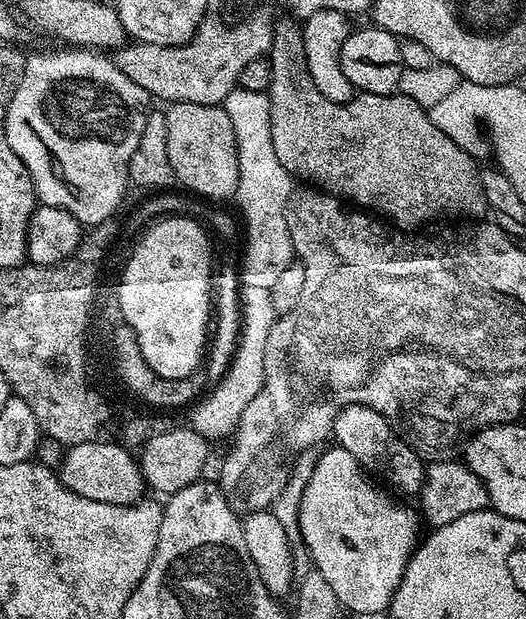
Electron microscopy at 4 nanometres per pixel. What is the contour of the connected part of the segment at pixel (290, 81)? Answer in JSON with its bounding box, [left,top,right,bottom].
[266,15,489,225]

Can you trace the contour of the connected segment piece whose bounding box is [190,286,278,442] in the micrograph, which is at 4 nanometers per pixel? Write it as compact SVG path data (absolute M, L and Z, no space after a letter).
M243 286L239 289L240 294L240 335L236 344L236 352L232 356L232 362L228 367L228 372L218 381L218 383L201 399L191 405L192 420L190 426L198 434L202 434L205 440L215 442L225 436L231 437L236 431L238 422L242 418L242 410L254 402L258 390L262 390L264 381L264 363L266 362L266 338L270 338L270 330L276 325L277 315L271 301L269 290L255 286Z

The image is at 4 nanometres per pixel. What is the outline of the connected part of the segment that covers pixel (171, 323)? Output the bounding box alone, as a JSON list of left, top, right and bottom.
[116,216,214,379]

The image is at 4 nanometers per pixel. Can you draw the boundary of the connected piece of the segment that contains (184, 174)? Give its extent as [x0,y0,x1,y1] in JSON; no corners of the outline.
[164,102,239,202]

